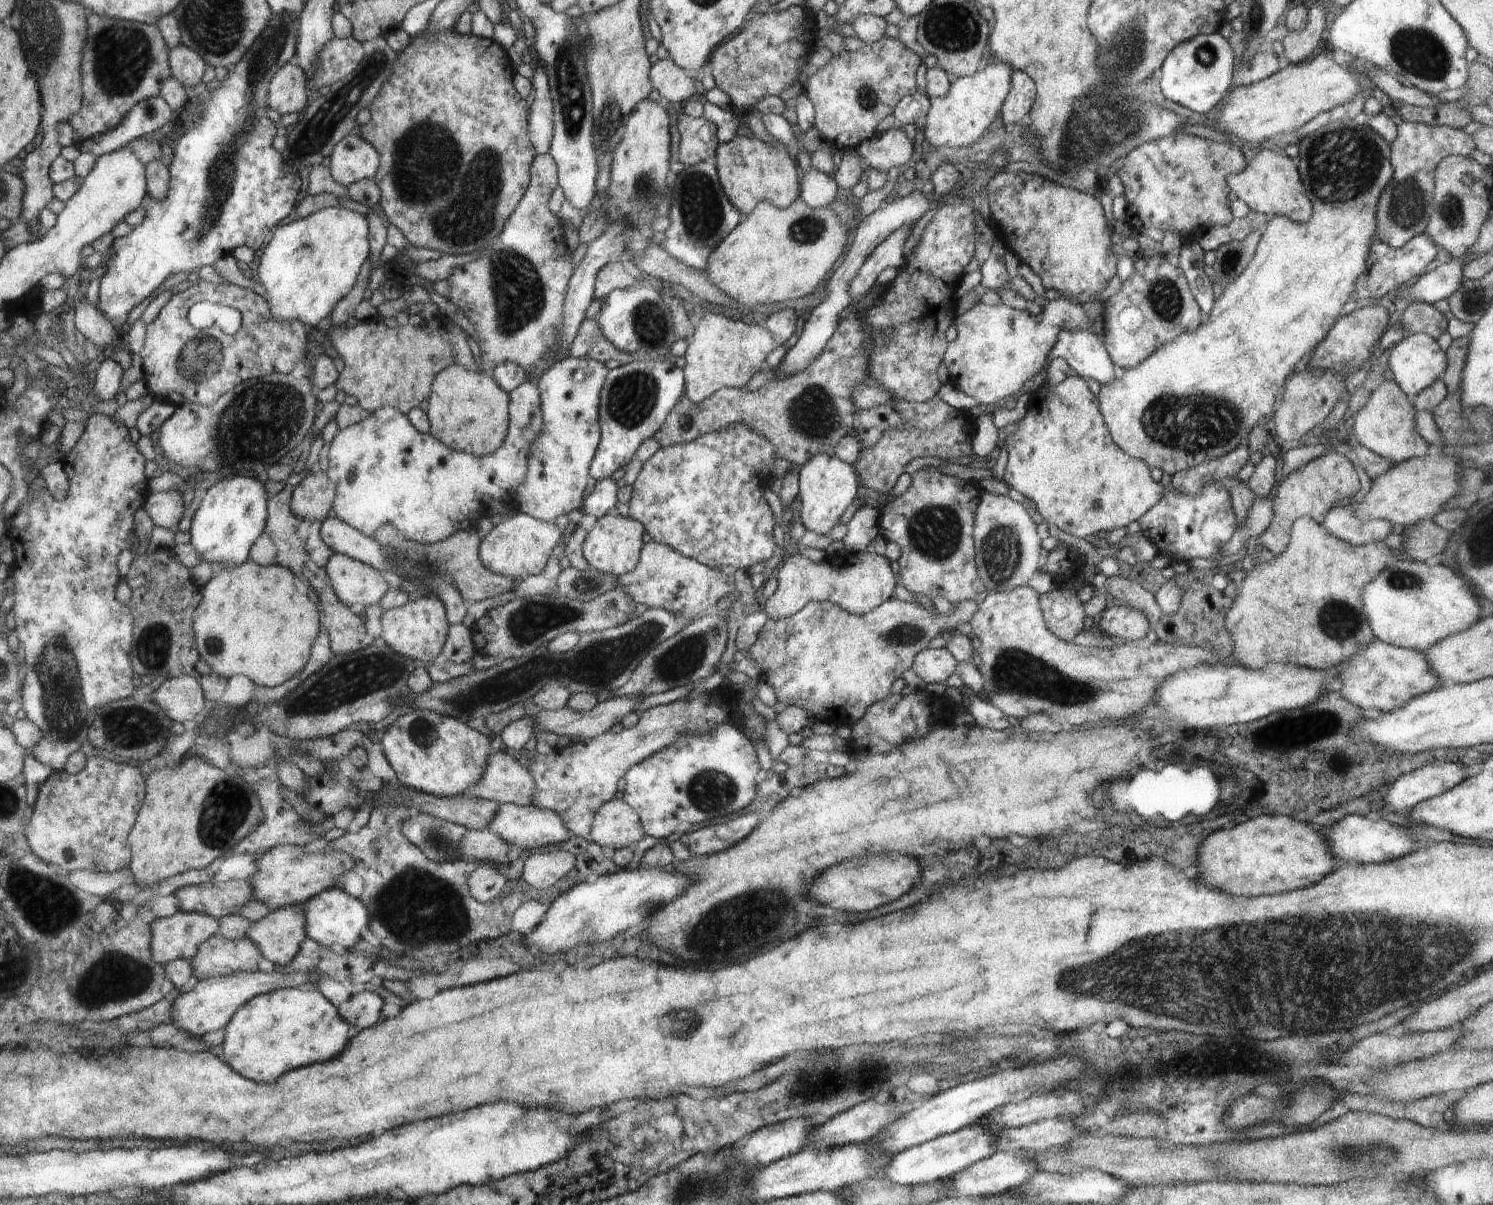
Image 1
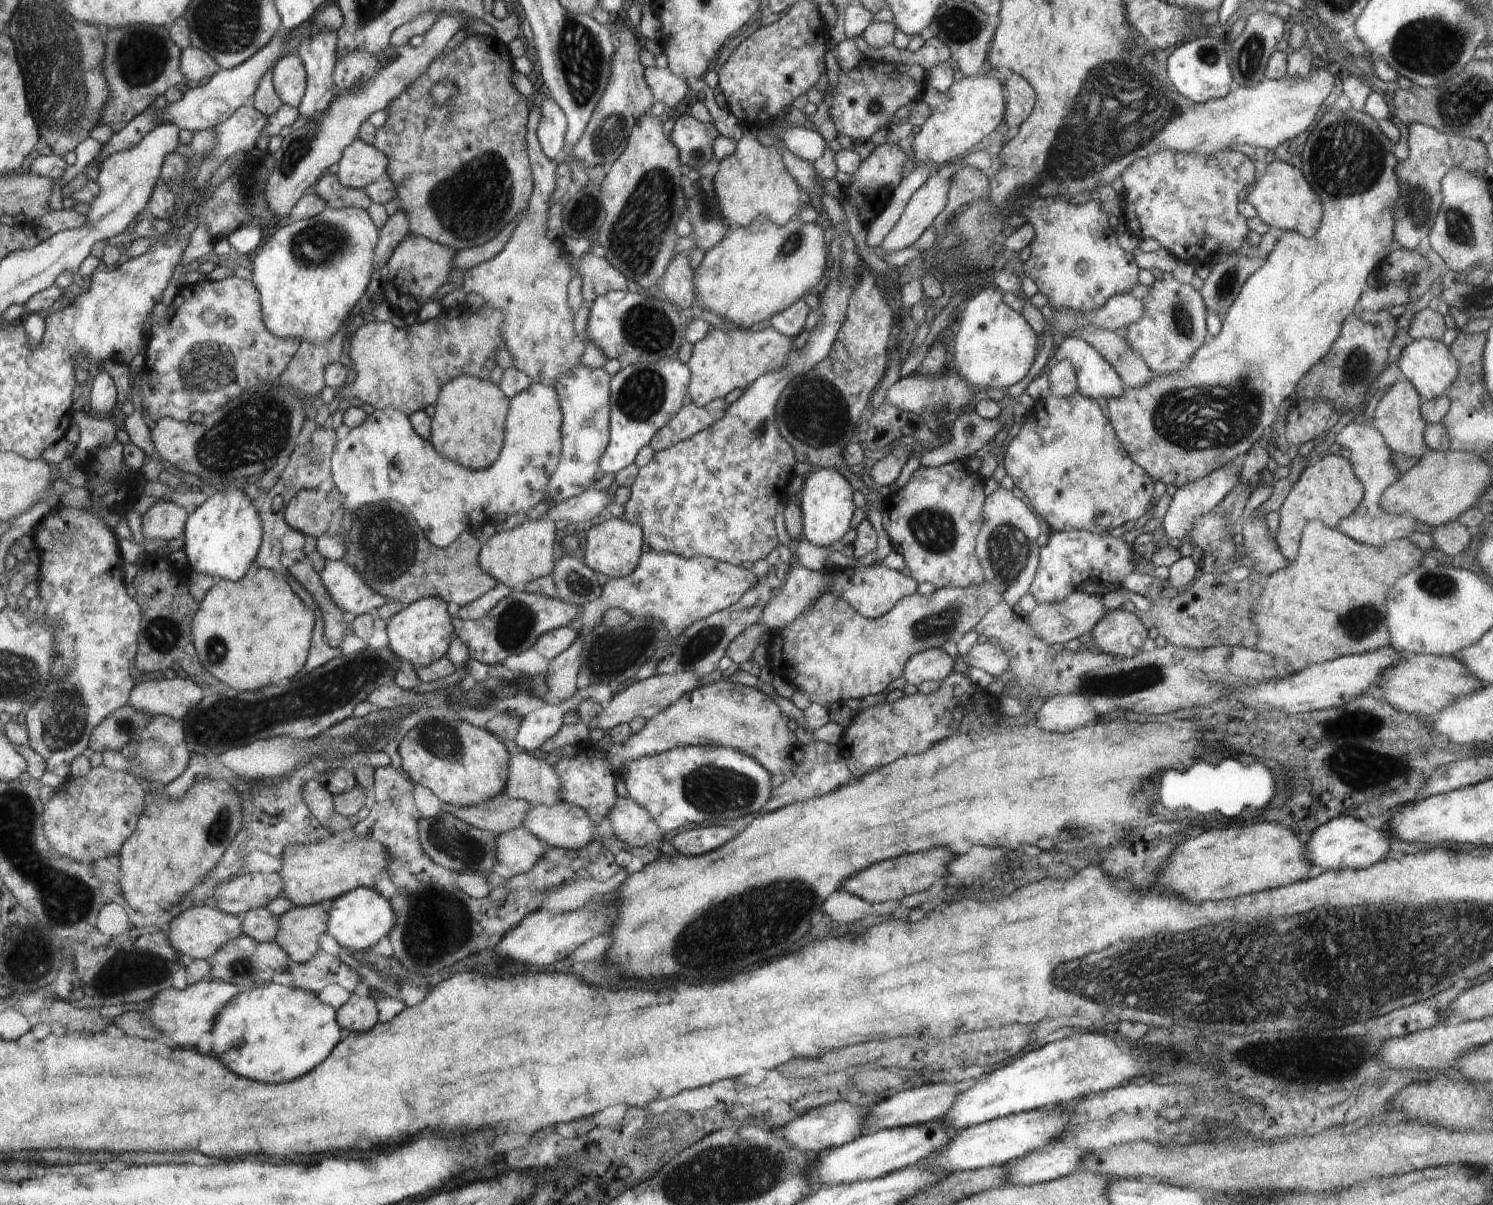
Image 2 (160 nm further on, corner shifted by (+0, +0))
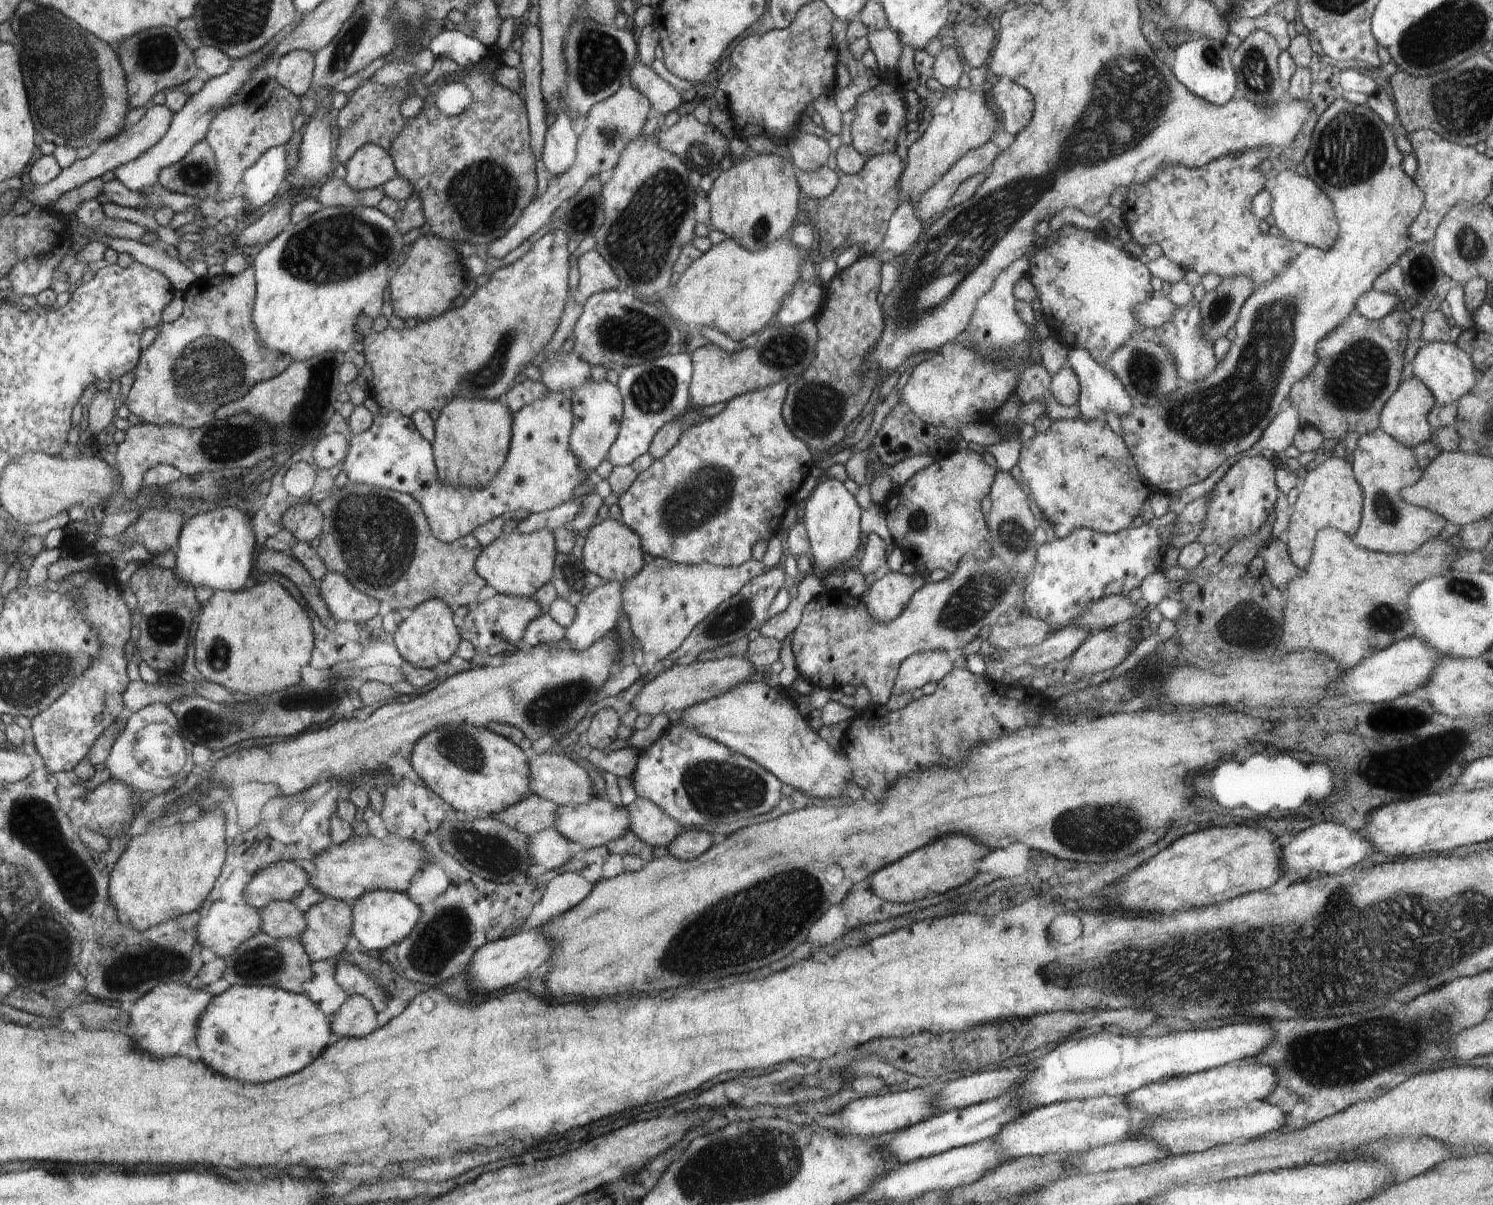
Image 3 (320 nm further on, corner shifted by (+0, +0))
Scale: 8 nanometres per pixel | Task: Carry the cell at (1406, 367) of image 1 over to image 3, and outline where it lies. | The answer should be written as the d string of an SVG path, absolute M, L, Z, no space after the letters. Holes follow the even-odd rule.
M1426 342L1413 362L1415 377L1429 388L1438 405L1456 404L1476 386L1477 374L1472 357L1456 343Z

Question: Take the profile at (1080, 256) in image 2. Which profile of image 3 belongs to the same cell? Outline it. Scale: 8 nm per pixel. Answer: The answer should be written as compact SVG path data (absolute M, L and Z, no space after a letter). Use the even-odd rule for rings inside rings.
M1064 225L1059 231L1060 236L1054 246L1028 258L1028 277L1037 288L1037 296L1042 305L1042 313L1046 314L1046 320L1048 316L1058 320L1056 330L1062 336L1058 338L1060 344L1066 344L1070 348L1086 349L1098 364L1106 365L1109 357L1127 340L1144 329L1135 315L1135 306L1154 296L1150 285L1152 274L1140 259L1133 257L1119 245L1115 247L1104 242L1102 238L1098 238L1094 230Z

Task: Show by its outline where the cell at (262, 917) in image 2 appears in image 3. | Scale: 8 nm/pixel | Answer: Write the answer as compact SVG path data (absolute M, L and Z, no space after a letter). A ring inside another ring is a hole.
M276 901L260 910L263 932L268 936L299 939L306 930L305 914L293 901Z

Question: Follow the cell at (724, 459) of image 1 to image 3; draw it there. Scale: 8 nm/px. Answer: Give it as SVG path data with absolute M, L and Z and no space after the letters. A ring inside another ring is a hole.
M780 381L775 385L764 387L755 391L748 391L743 395L737 396L735 399L729 400L719 414L704 418L699 423L687 428L681 434L676 446L671 448L661 459L653 461L648 470L638 473L636 480L632 486L621 494L617 500L621 508L622 521L627 524L642 538L642 545L644 552L648 552L650 556L657 560L664 560L670 563L682 563L683 565L697 565L700 563L710 563L711 565L720 565L721 567L737 567L742 563L746 563L751 558L752 546L759 540L766 540L769 542L772 534L778 533L778 528L782 524L784 512L790 506L790 496L794 494L794 482L802 482L804 476L809 474L810 462L812 462L812 454L806 448L806 443L801 441L788 428L787 423L783 419L783 404L784 396L786 396L786 386L790 386L791 381Z

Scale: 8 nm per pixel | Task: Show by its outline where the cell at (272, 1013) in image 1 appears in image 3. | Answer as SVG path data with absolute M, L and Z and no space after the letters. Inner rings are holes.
M232 985L212 998L200 1018L194 1040L200 1058L208 1060L208 1064L222 1076L244 1082L270 1082L308 1066L328 1046L330 1027L326 1015L304 993L256 985Z

